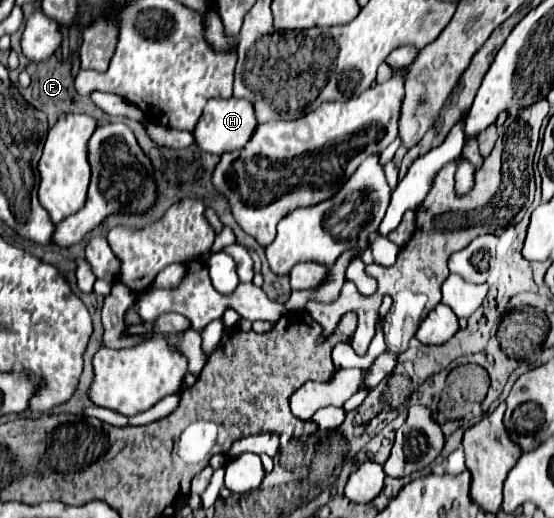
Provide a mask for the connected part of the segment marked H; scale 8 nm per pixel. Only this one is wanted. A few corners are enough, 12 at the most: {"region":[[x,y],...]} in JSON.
{"region":[[213,98],[193,132],[211,154],[245,148],[257,118],[241,98]]}

